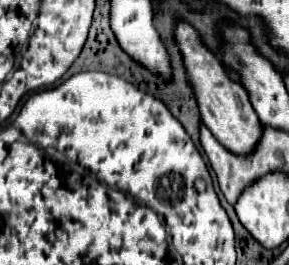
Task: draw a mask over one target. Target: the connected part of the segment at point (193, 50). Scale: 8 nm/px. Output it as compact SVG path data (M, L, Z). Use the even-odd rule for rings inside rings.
M175 23L175 43L183 57L183 65L187 71L187 81L195 93L195 101L201 113L203 123L215 135L215 139L225 145L233 153L249 153L257 143L257 127L261 125L257 113L253 111L245 89L233 81L223 69L221 61L215 53L203 43L199 31L187 23Z

